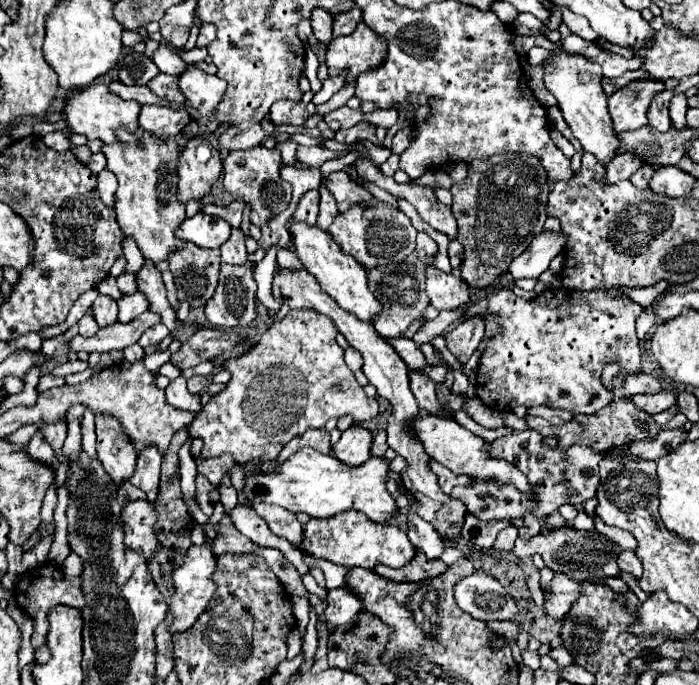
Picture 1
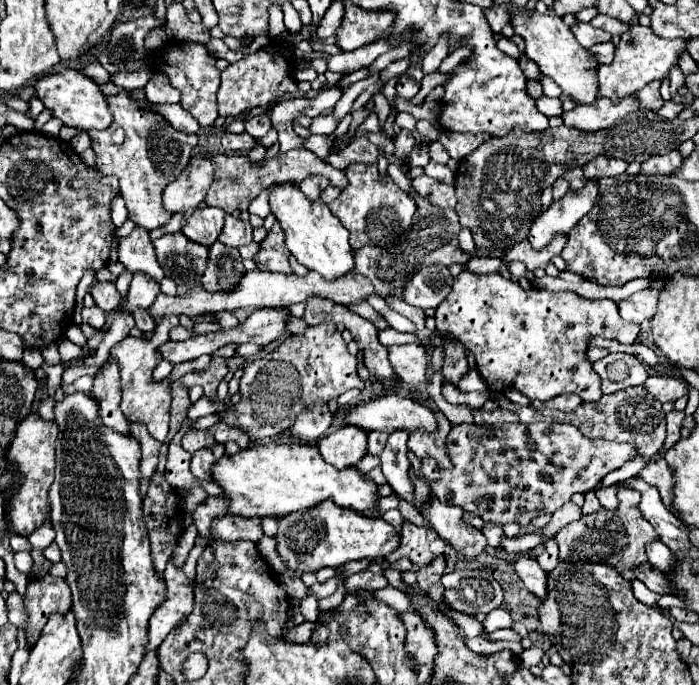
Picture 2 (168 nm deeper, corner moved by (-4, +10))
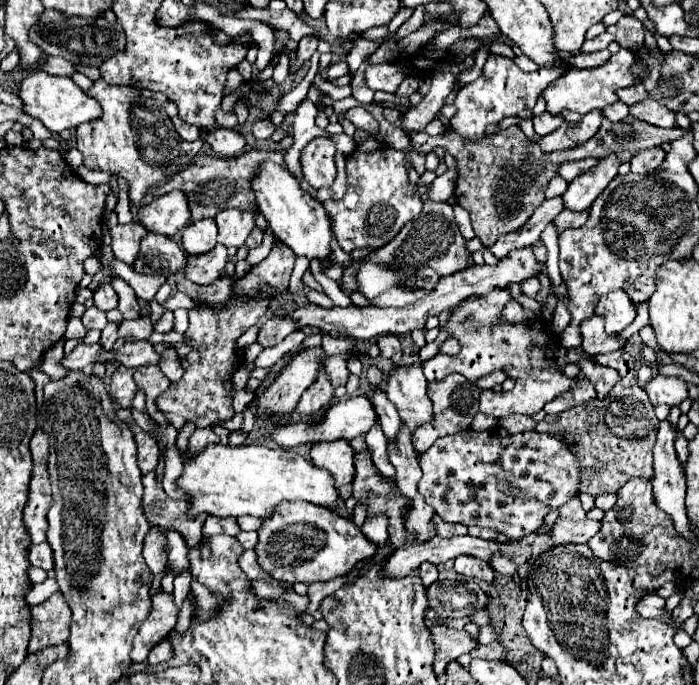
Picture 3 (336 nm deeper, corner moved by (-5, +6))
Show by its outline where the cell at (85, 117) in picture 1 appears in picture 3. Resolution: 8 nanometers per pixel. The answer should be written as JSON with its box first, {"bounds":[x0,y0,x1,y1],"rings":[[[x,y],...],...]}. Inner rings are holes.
{"bounds":[19,71,103,133],"rings":[[[33,71],[23,79],[19,97],[25,103],[23,111],[27,115],[39,119],[49,131],[55,131],[55,133],[61,133],[65,129],[73,129],[73,127],[89,123],[89,121],[95,121],[103,115],[101,105],[93,97],[89,97],[79,85],[75,85],[69,77],[49,75],[45,71]]]}

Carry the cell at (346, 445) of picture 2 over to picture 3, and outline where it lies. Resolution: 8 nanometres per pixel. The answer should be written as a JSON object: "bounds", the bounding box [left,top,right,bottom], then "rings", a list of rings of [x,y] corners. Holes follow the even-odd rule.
{"bounds":[311,439,355,487],"rings":[[[337,439],[331,443],[315,443],[311,449],[311,463],[331,471],[335,483],[341,487],[353,481],[355,475],[355,451],[349,441]]]}

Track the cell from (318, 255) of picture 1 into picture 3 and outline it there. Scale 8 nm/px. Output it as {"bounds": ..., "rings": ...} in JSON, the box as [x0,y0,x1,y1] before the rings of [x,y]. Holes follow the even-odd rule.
{"bounds":[253,161,331,261],"rings":[[[271,161],[263,163],[259,175],[253,179],[253,191],[257,197],[257,205],[261,215],[267,219],[269,227],[273,229],[275,237],[283,241],[287,247],[295,251],[299,257],[307,257],[309,261],[319,259],[325,261],[331,257],[331,221],[325,213],[323,203],[311,197],[311,193],[303,191],[297,183],[297,179],[281,165],[275,165]]]}

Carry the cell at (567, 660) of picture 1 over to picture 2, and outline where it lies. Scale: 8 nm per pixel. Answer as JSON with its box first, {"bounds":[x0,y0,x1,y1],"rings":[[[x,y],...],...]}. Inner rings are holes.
{"bounds":[518,646,544,669],"rings":[[[533,646],[531,648],[525,649],[520,655],[518,655],[519,663],[522,667],[529,669],[532,666],[538,665],[541,662],[544,654],[544,650]]]}

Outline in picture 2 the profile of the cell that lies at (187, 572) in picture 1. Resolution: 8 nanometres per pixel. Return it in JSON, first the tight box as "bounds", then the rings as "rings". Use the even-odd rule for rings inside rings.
{"bounds":[146,563,194,649],"rings":[[[172,563],[166,565],[164,583],[166,583],[168,595],[164,603],[150,617],[146,649],[158,649],[164,637],[172,629],[180,627],[184,619],[192,613],[192,607],[194,607],[194,585],[188,585],[184,573],[176,569]]]}

